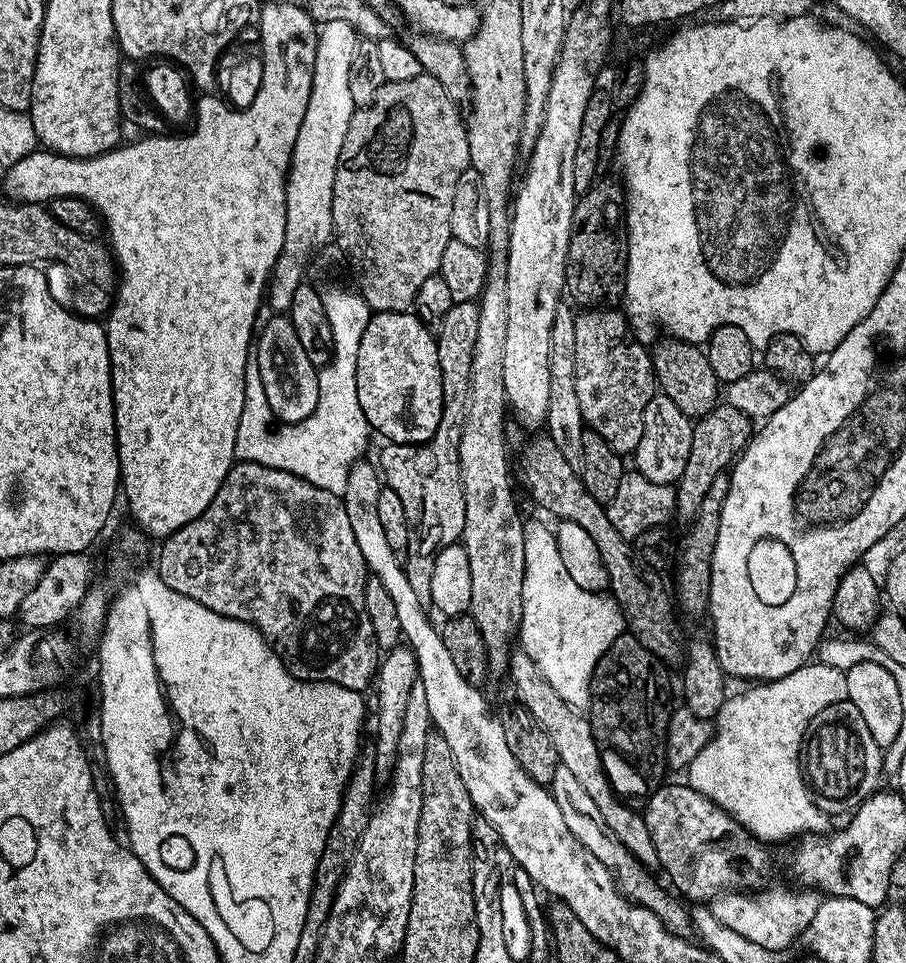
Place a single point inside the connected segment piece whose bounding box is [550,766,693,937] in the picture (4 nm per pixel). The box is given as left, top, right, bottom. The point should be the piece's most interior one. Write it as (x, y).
(632, 879)

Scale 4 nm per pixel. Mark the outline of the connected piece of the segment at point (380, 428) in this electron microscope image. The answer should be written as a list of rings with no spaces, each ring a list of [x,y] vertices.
[[[411,311],[373,314],[358,346],[356,385],[358,406],[362,406],[362,414],[368,419],[369,429],[373,433],[381,432],[385,436],[383,439],[393,444],[424,444],[427,440],[432,440],[444,409],[438,346],[433,329]]]

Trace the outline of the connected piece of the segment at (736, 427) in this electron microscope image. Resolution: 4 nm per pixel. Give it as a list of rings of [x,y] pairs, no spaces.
[[[727,402],[717,403],[712,411],[693,423],[690,456],[686,458],[686,470],[682,470],[679,480],[674,485],[677,517],[681,516],[684,522],[690,522],[696,517],[698,506],[702,506],[702,498],[706,498],[714,478],[721,476],[725,469],[739,457],[740,453],[748,447],[748,442],[753,435],[754,420]]]

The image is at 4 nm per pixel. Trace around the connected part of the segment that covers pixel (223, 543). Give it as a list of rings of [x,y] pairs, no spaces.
[[[242,460],[233,463],[232,469],[226,474],[226,478],[222,482],[222,486],[218,486],[218,494],[214,494],[214,502],[210,502],[210,506],[206,506],[206,510],[202,510],[202,514],[198,514],[198,518],[194,518],[194,522],[190,522],[186,526],[182,526],[182,530],[178,530],[174,534],[163,537],[160,548],[160,580],[159,582],[165,589],[171,592],[181,592],[186,598],[194,598],[194,602],[202,602],[202,606],[206,606],[210,610],[214,610],[218,614],[222,614],[226,618],[234,618],[235,620],[244,620],[247,624],[252,624],[259,632],[268,639],[268,645],[273,648],[280,656],[280,661],[288,667],[288,672],[294,674],[300,680],[325,680],[331,684],[338,686],[346,686],[350,690],[358,693],[363,693],[364,688],[371,689],[376,679],[376,669],[380,667],[382,653],[376,647],[376,639],[374,638],[374,626],[370,626],[370,614],[366,610],[366,598],[364,597],[364,587],[366,582],[370,579],[368,570],[368,563],[362,558],[362,550],[358,550],[358,542],[354,539],[354,529],[350,527],[350,518],[346,514],[346,506],[341,497],[330,494],[330,490],[322,490],[318,486],[314,486],[309,480],[303,480],[301,476],[290,474],[286,470],[278,470],[270,466],[262,466],[255,464],[249,460]]]

